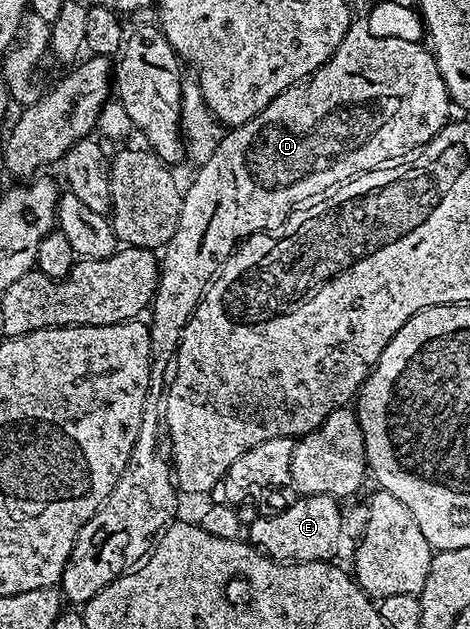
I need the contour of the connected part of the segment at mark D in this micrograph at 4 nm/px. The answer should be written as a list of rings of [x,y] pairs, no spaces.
[[[355,17],[341,45],[325,67],[320,67],[310,79],[285,89],[273,101],[269,101],[269,105],[265,105],[257,117],[245,125],[228,130],[220,138],[217,149],[196,170],[199,172],[195,180],[188,187],[186,184],[177,229],[161,251],[159,283],[149,308],[152,376],[143,406],[141,429],[137,433],[133,453],[129,453],[125,473],[121,473],[117,485],[113,485],[113,493],[109,493],[97,513],[93,513],[93,517],[83,526],[69,553],[69,561],[58,581],[61,594],[68,604],[85,605],[93,596],[101,593],[107,583],[124,574],[129,565],[148,558],[161,532],[176,518],[177,484],[173,478],[173,464],[165,450],[165,424],[161,406],[165,395],[165,379],[159,375],[166,376],[174,364],[185,325],[191,320],[212,279],[218,275],[219,268],[242,240],[261,231],[274,231],[290,217],[292,211],[302,208],[308,201],[328,194],[356,175],[406,160],[412,153],[426,147],[427,142],[442,127],[447,126],[452,118],[451,111],[451,97],[437,69],[435,56],[424,44],[422,47],[414,43],[411,37],[373,37],[367,28],[366,18]]]

